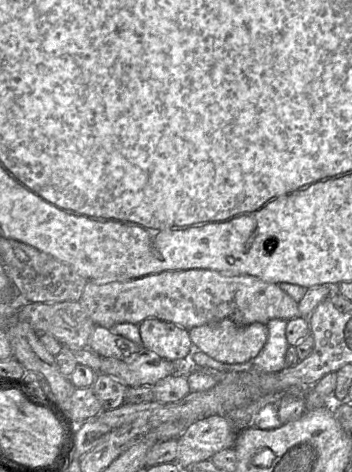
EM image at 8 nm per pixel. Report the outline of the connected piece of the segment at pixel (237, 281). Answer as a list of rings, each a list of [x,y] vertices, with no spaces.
[[[210,269],[167,270],[128,281],[104,284],[87,282],[79,302],[96,326],[105,328],[123,322],[139,325],[147,318],[169,321],[190,330],[222,319],[231,319],[238,324],[248,325],[255,322],[266,324],[275,318],[288,321],[300,316],[298,302],[283,291],[277,283],[269,283],[252,275],[225,274]]]

